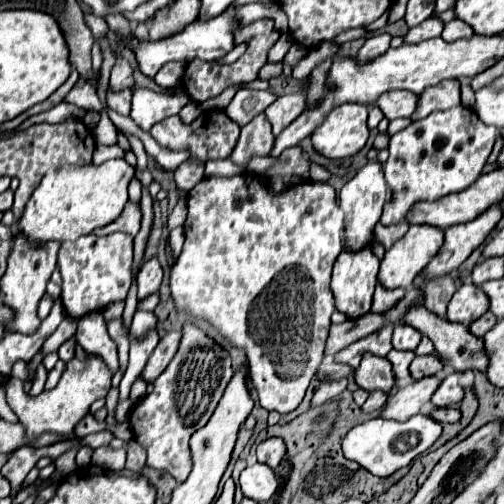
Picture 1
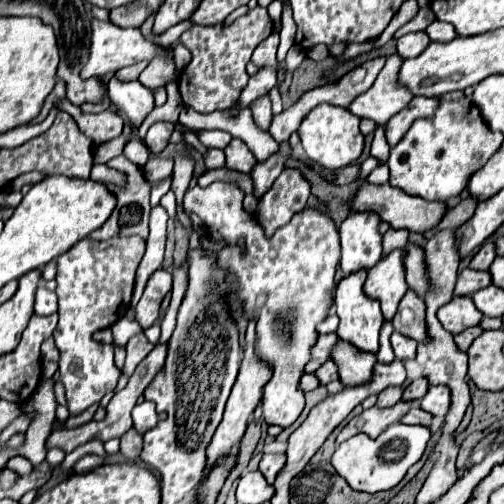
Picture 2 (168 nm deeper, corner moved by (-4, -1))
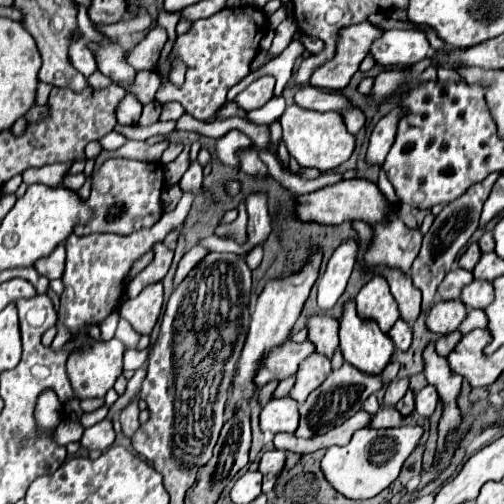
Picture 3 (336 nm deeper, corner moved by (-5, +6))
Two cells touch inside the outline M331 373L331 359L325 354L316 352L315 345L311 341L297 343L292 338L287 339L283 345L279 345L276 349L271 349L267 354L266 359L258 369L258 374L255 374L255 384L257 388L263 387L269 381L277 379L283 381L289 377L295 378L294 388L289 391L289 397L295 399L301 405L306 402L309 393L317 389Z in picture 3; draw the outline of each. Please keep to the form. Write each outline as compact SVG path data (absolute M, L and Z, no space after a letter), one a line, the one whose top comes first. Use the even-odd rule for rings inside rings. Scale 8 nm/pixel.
M292 338L287 339L276 349L271 349L258 369L258 374L255 374L257 388L263 387L273 379L283 381L294 377L299 365L314 352L316 352L315 345L311 344L311 341L297 343Z
M314 352L299 365L295 373L295 385L289 391L289 397L301 405L306 402L309 393L317 389L331 373L331 359L325 354Z

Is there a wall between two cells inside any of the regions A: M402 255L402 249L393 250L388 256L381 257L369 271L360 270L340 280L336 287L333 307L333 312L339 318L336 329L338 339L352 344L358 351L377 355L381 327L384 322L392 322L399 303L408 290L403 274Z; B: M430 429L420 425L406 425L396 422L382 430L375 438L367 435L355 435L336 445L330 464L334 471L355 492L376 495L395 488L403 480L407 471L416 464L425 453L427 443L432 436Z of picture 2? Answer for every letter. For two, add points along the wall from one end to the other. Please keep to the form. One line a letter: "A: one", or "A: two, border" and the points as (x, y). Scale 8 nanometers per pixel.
A: two, border (367, 271), (362, 291), (379, 304), (382, 318), (385, 321)
B: one

